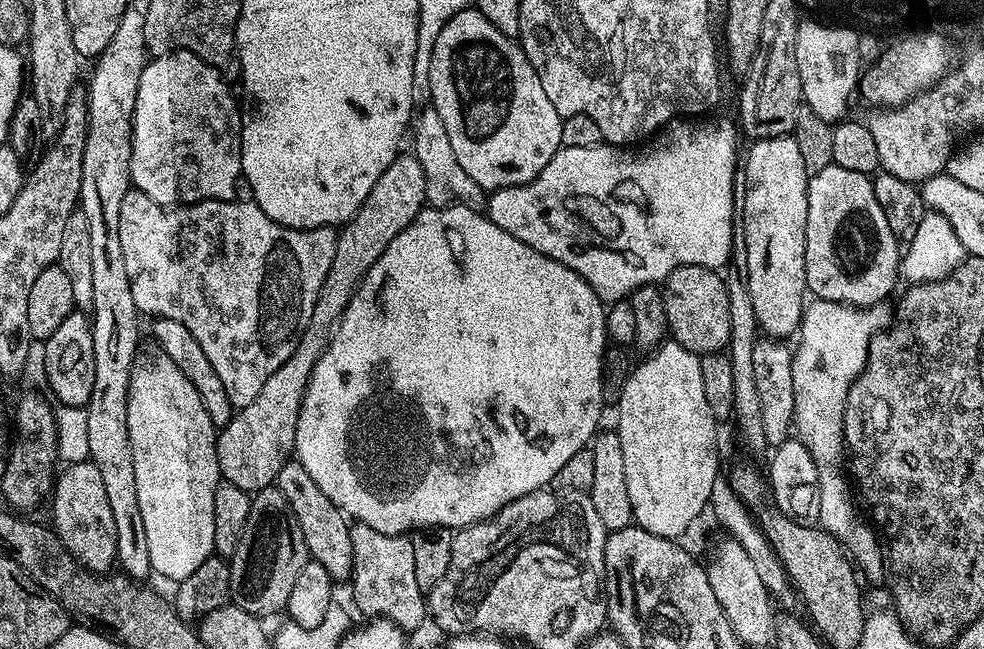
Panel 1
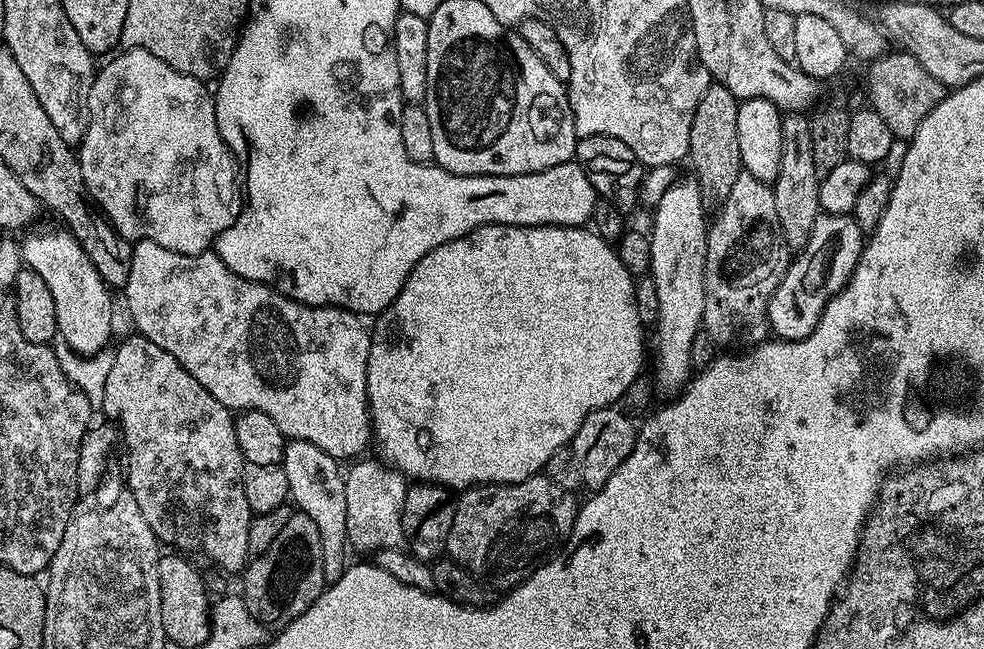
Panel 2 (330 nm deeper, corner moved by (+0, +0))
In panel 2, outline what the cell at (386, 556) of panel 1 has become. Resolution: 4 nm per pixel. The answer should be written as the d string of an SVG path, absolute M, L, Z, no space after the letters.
M357 459L351 465L353 468L343 473L346 486L346 534L353 549L356 547L360 552L375 554L404 544L402 506L410 484L403 472L397 472L379 459L364 459Z

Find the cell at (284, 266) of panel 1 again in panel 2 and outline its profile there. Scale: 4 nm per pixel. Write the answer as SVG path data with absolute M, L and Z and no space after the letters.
M138 240L132 244L130 278L122 290L122 296L128 303L129 314L132 315L132 324L136 327L133 329L150 342L154 342L154 346L162 346L166 354L174 354L174 358L178 358L178 362L182 362L182 366L190 374L194 374L194 378L198 378L198 382L202 382L202 386L206 386L206 390L210 390L210 394L218 398L222 406L226 406L229 410L253 408L262 414L270 414L270 418L278 422L285 438L314 442L318 450L326 450L326 454L333 456L337 462L345 462L344 460L348 459L351 461L359 457L363 453L360 451L367 444L369 447L373 443L372 422L368 414L368 391L366 390L366 366L372 337L369 325L364 325L367 323L357 313L348 312L344 308L312 308L309 304L299 304L297 300L291 300L290 297L282 295L270 284L243 280L238 274L234 274L234 270L230 270L230 266L226 266L226 262L222 262L222 258L216 255L215 251L209 250L199 252L197 256L187 256L178 254L174 250L166 250L166 246L158 246L158 242L149 240Z

